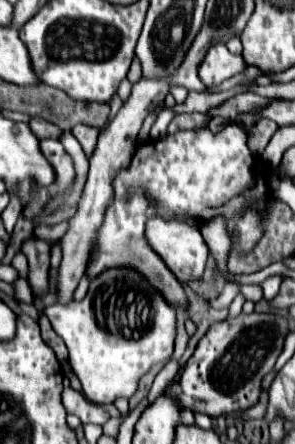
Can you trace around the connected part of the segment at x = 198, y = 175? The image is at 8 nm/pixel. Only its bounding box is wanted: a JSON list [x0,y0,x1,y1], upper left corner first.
[85,122,277,308]

